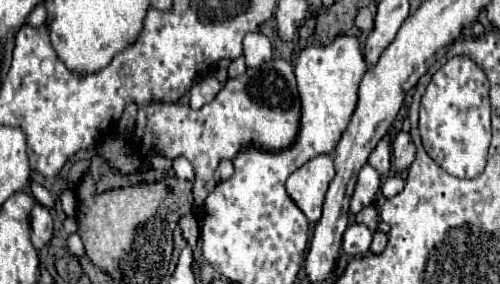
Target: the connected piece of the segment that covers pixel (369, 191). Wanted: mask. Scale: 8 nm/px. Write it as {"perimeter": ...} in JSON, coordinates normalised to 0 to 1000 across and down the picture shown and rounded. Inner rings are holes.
{"perimeter":[[[730,577],[718,606],[718,627],[714,627],[714,662],[710,662],[710,683],[702,697],[702,746],[714,754],[722,746],[730,725],[746,718],[746,697],[750,683],[758,676],[758,655],[762,655],[762,634],[758,634],[758,606],[742,585],[742,577]]]}

